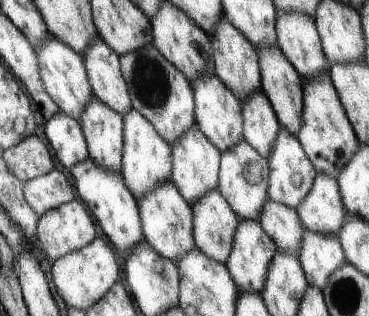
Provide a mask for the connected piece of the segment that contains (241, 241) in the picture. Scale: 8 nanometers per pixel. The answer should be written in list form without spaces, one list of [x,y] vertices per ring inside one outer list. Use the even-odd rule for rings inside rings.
[[[240,221],[230,259],[226,263],[239,290],[259,295],[264,291],[277,249],[274,238],[259,222]]]

